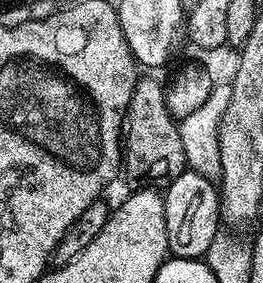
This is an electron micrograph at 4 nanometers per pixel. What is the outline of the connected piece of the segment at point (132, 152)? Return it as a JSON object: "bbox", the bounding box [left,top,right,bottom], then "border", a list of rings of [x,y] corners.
{"bbox":[123,79,187,186],"border":[[[138,79],[131,102],[125,109],[123,128],[123,176],[133,183],[133,186],[165,186],[170,180],[179,178],[187,170],[183,146],[186,139],[178,121],[168,112],[167,98],[165,97],[166,85],[157,80]]]}

